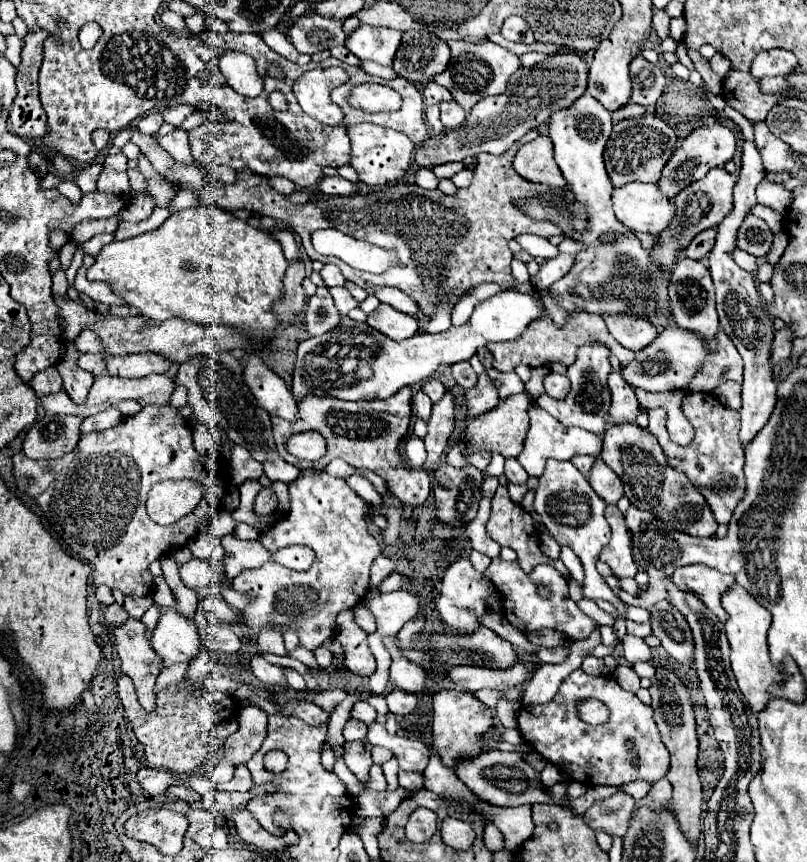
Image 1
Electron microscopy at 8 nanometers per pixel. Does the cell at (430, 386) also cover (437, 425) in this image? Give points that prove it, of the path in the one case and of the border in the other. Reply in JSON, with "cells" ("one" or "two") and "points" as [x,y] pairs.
{"cells":"two","points":[[433,403],[437,403],[438,401],[440,401],[440,399],[442,399],[442,397],[444,397],[445,394],[448,393]]}

